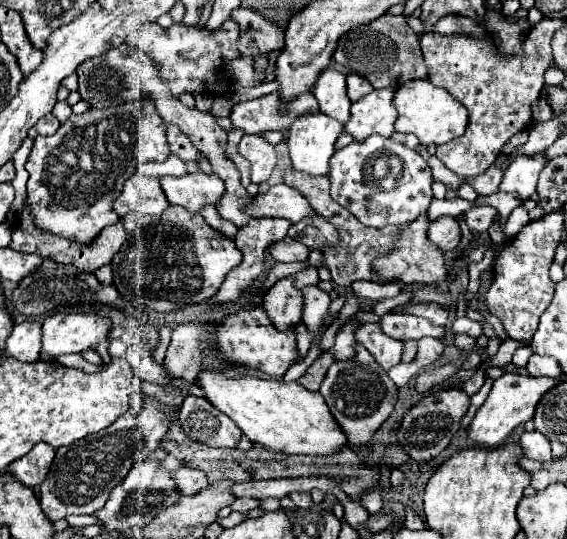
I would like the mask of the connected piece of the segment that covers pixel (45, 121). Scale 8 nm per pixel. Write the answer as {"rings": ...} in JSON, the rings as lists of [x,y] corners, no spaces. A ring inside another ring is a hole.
{"rings":[[[47,114],[47,116],[43,116],[43,118],[29,130],[29,138],[35,138],[35,136],[39,136],[39,134],[43,134],[43,132],[57,132],[59,126],[61,126],[59,120],[57,120],[53,114]]]}

